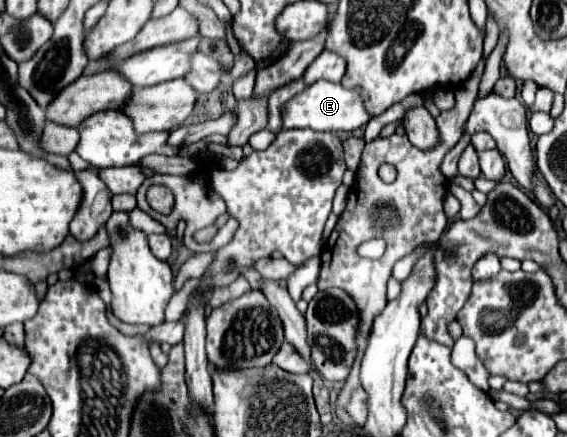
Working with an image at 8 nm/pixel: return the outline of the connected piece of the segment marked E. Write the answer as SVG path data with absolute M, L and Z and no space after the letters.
M316 81L304 89L304 95L296 95L288 107L284 107L284 129L312 129L312 131L332 131L350 133L364 127L370 121L368 109L362 101L362 89L346 89L342 83Z

